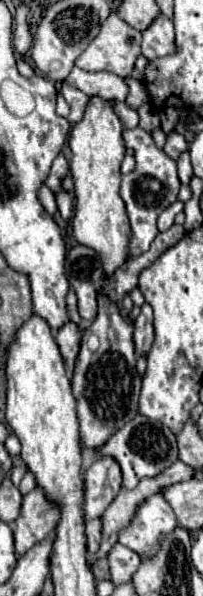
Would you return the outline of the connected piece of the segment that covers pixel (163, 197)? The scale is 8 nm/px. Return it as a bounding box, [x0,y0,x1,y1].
[120,128,180,258]

